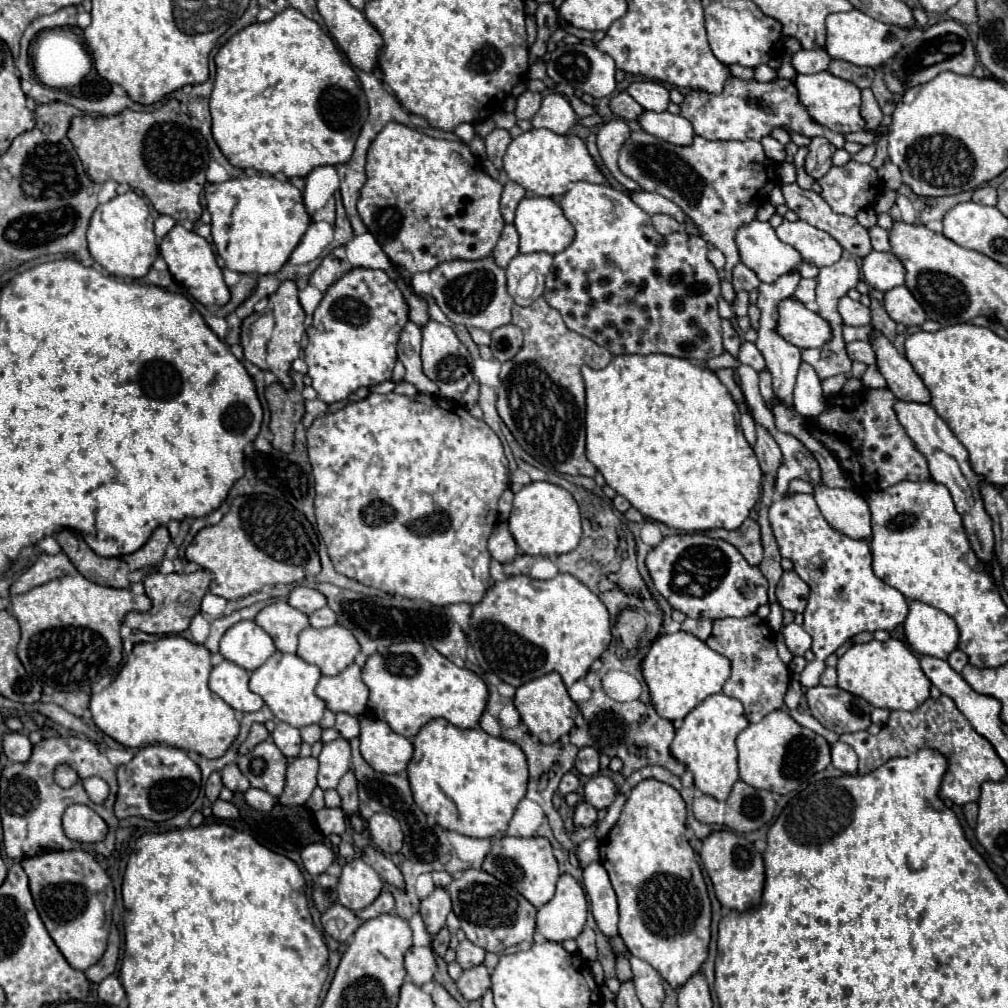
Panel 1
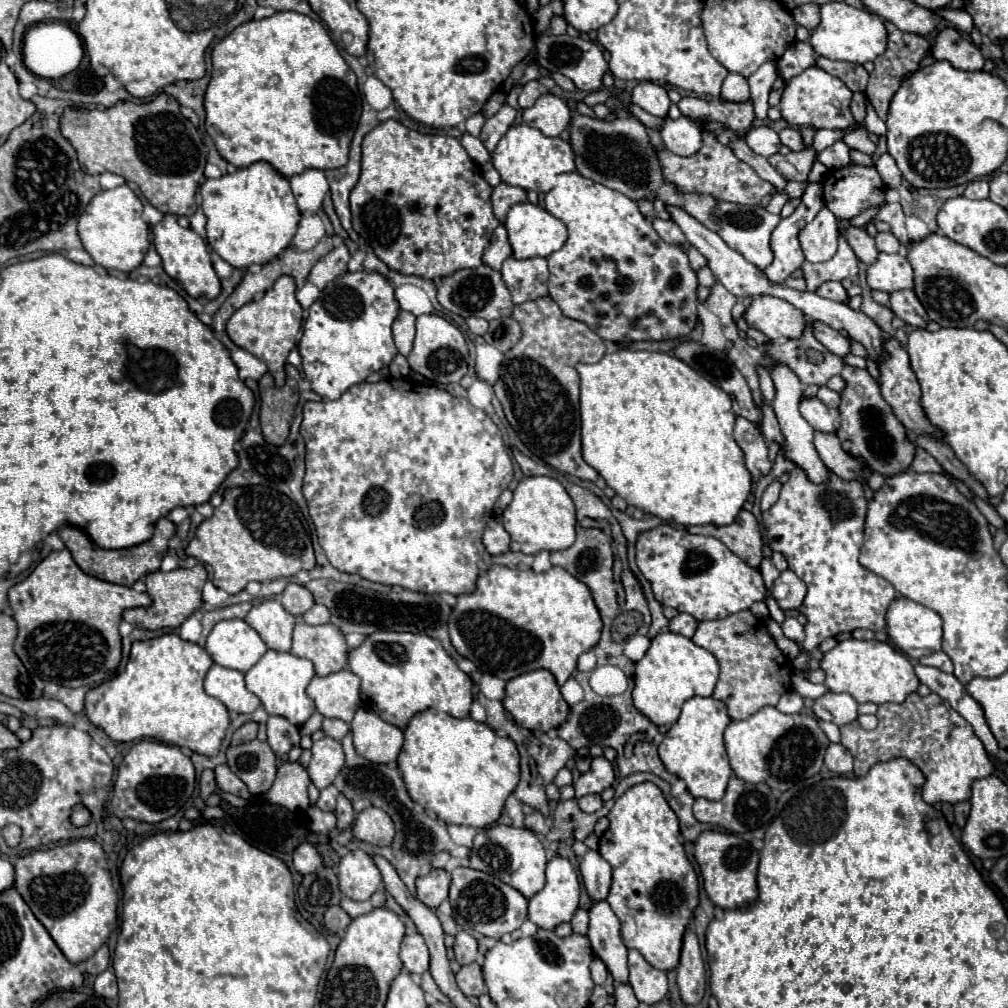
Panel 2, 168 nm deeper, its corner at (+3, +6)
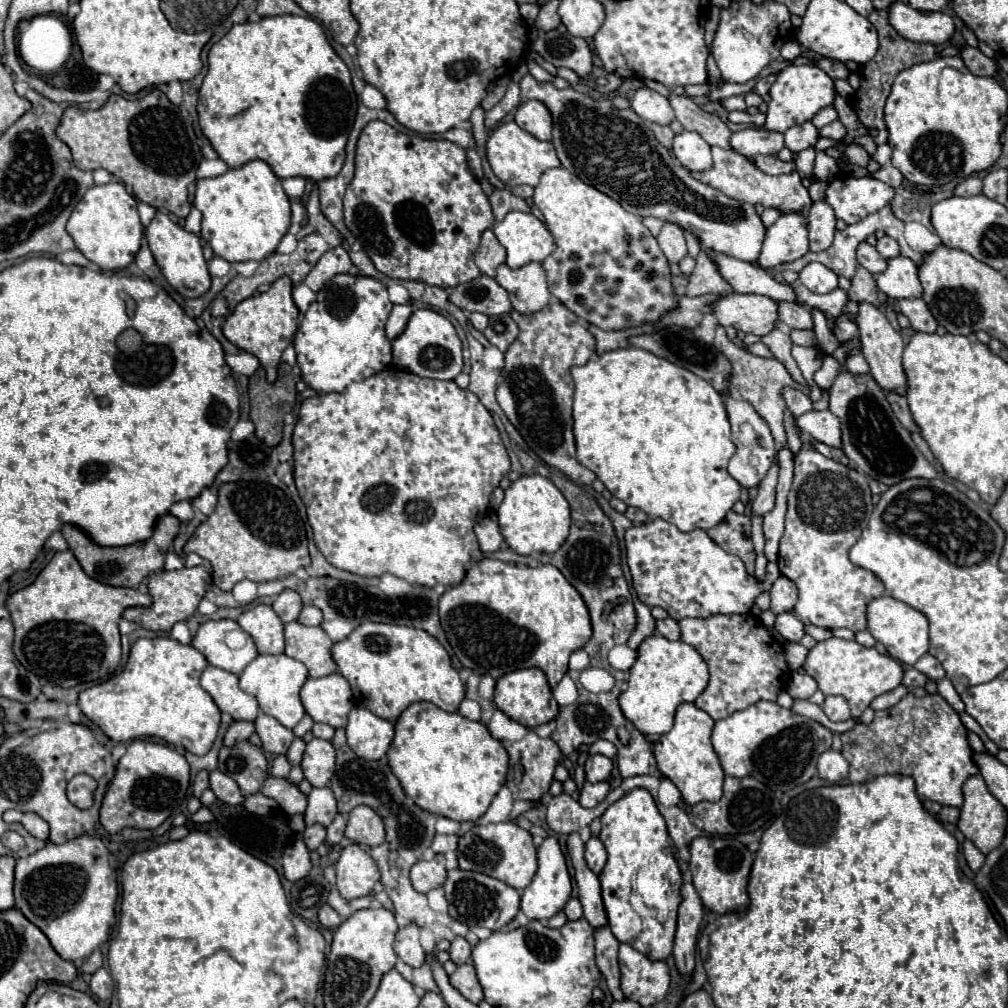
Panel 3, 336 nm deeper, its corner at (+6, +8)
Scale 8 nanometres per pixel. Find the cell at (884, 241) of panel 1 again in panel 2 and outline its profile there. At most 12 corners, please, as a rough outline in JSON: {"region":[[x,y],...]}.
{"region":[[878,232],[876,248],[892,254],[900,242],[892,232]]}

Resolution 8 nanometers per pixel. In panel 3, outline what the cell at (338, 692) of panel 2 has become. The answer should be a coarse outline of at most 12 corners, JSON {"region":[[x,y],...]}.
{"region":[[341,674],[307,678],[305,712],[345,728],[353,694]]}

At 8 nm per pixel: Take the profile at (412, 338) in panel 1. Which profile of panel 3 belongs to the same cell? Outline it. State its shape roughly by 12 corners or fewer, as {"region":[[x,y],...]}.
{"region":[[393,306],[387,318],[387,338],[403,334],[413,308]]}

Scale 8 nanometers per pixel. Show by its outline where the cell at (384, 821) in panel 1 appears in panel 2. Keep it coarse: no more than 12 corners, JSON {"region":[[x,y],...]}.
{"region":[[380,808],[362,810],[354,838],[390,846],[392,818]]}

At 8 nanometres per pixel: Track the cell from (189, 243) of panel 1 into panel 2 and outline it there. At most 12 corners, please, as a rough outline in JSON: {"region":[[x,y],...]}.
{"region":[[174,214],[152,228],[156,252],[188,296],[212,300],[220,280],[206,242]]}

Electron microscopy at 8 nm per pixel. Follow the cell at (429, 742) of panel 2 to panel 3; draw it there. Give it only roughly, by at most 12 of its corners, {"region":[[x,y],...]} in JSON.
{"region":[[431,702],[395,722],[389,766],[423,810],[477,822],[509,754]]}

